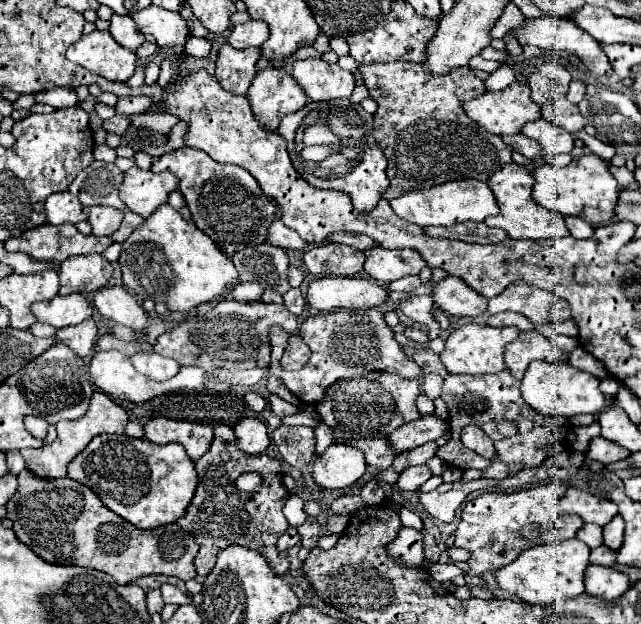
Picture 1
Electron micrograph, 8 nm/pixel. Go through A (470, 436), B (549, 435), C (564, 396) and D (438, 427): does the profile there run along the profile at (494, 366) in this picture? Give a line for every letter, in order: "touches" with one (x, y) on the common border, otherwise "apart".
A: apart
B: touches (476, 374)
C: apart
D: apart

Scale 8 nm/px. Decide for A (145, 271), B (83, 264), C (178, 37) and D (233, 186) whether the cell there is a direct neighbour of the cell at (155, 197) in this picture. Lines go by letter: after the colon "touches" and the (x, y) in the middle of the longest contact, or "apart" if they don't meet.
A: touches (155, 210)
B: apart
C: apart
D: touches (169, 172)

